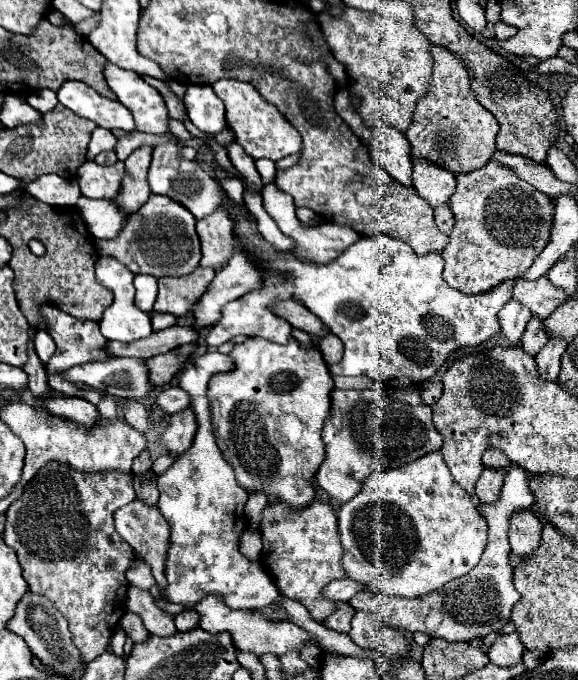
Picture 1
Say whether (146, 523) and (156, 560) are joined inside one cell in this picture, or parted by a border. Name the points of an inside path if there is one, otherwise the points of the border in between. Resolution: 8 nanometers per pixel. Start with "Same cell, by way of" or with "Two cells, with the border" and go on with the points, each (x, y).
Same cell, by way of (151, 541)

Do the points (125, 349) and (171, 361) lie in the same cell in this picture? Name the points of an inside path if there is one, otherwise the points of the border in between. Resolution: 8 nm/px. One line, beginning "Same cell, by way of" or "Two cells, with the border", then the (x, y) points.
Two cells, with the border (147, 361), (154, 356), (171, 352), (174, 348), (179, 348), (189, 343), (197, 343)

